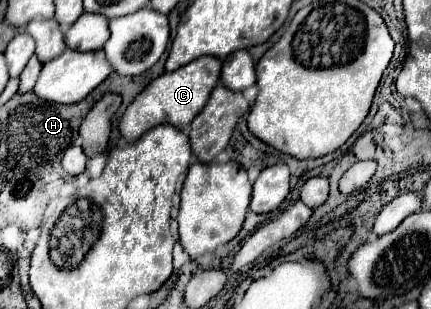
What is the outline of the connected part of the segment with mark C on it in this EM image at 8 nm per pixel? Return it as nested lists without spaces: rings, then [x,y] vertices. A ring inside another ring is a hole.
[[[204,55],[198,57],[196,61],[172,71],[172,73],[164,73],[160,77],[156,77],[126,109],[126,113],[120,119],[120,133],[126,141],[136,141],[138,137],[142,137],[148,129],[156,127],[156,125],[174,125],[178,129],[190,125],[190,121],[202,111],[202,107],[206,105],[210,91],[212,91],[212,83],[210,83],[210,65],[218,65],[218,59],[212,55]]]

